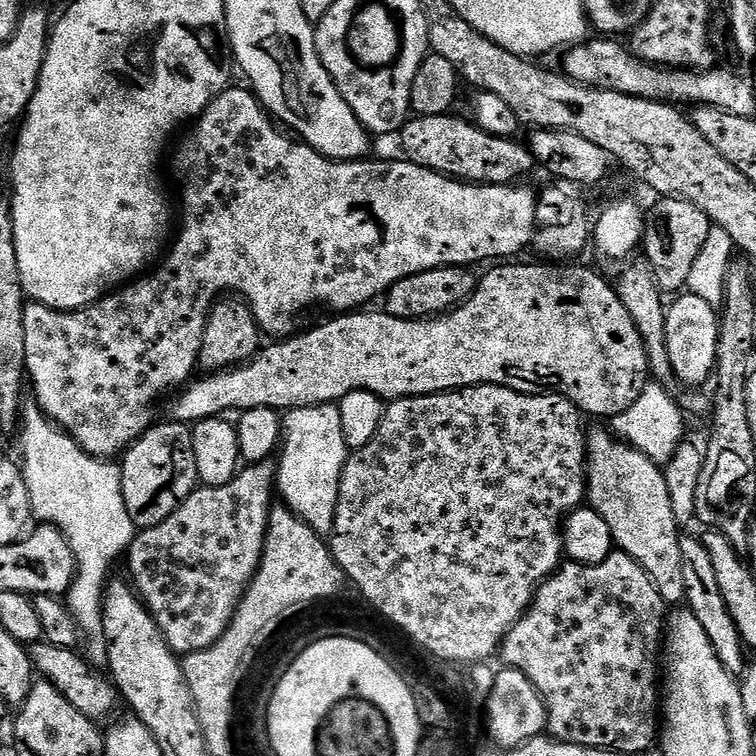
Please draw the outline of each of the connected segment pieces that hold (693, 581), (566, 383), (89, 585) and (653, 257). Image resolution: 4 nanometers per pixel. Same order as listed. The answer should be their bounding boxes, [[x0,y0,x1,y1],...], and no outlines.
[[681,535,746,677],[172,262,650,425],[18,407,138,670],[642,197,712,296]]

